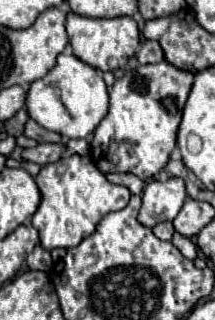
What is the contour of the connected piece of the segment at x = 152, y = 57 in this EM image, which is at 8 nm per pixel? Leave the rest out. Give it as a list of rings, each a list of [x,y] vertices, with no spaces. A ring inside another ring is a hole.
[[[146,40],[142,44],[142,48],[140,48],[140,52],[138,52],[136,58],[138,58],[140,64],[158,64],[158,62],[164,60],[164,52],[162,52],[162,48],[160,48],[158,42]]]

